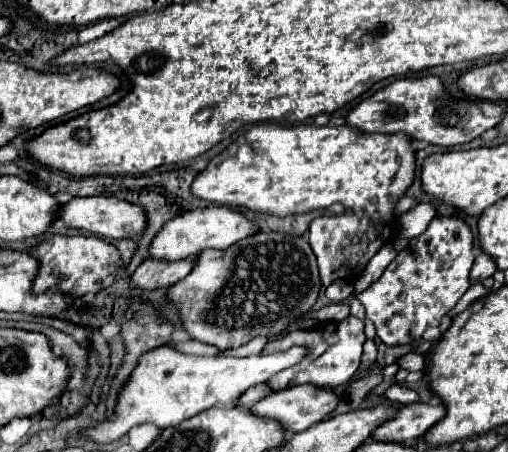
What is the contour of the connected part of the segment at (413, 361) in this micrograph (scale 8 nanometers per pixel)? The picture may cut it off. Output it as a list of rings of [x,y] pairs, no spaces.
[[[409,353],[409,355],[405,355],[405,357],[401,357],[397,363],[401,363],[401,367],[403,369],[409,369],[409,371],[425,371],[425,361],[423,361],[423,357],[421,355],[417,355],[417,353]]]

